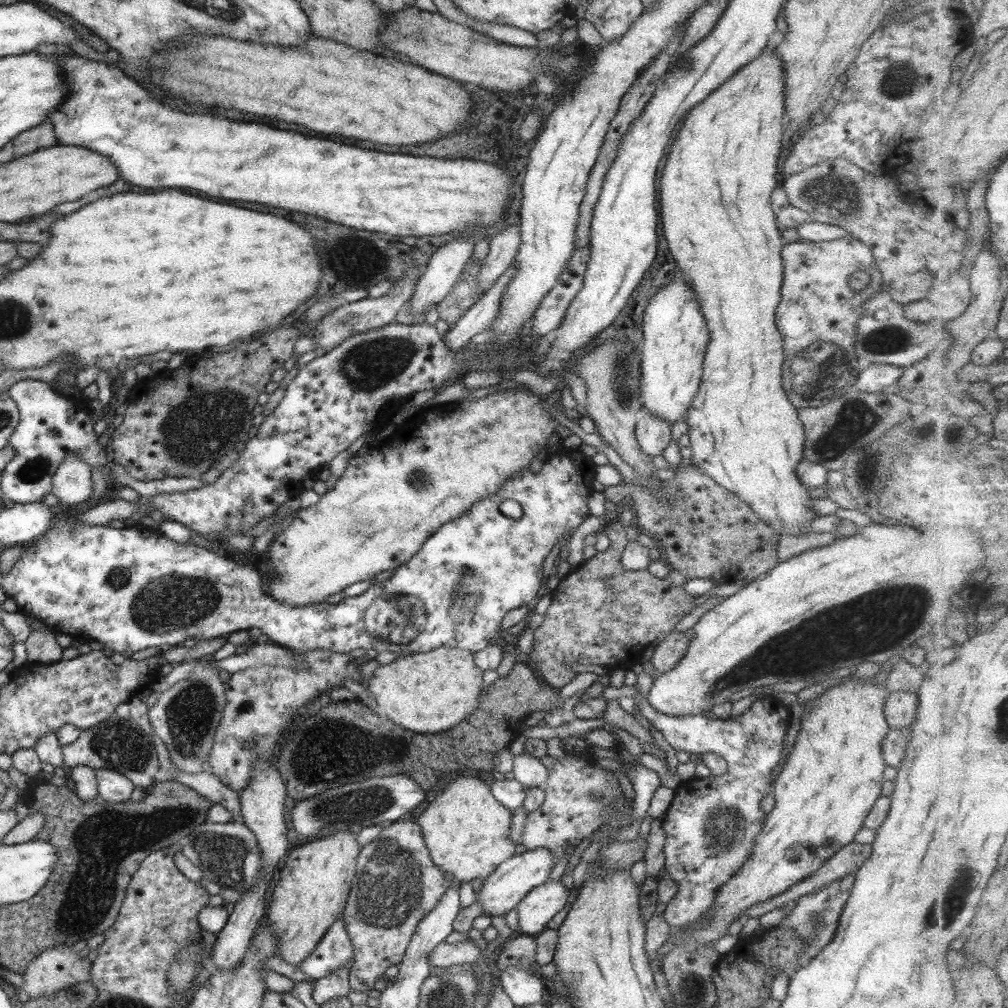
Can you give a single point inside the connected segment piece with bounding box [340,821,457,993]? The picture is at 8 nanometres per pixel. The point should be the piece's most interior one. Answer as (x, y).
(396, 884)

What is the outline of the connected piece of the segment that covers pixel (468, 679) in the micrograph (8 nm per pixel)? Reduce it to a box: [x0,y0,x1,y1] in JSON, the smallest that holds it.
[364,646,483,734]

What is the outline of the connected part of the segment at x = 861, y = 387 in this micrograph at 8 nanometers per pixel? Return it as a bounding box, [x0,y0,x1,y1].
[854,363,905,393]

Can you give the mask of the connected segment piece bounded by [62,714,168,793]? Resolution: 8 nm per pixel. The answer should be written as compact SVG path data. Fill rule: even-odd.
M117 714L108 717L92 728L81 731L76 742L63 746L64 767L74 769L88 766L94 771L112 770L128 778L134 787L145 793L154 785L164 782L167 775L159 768L157 750L152 735L146 734L131 717L121 718Z

